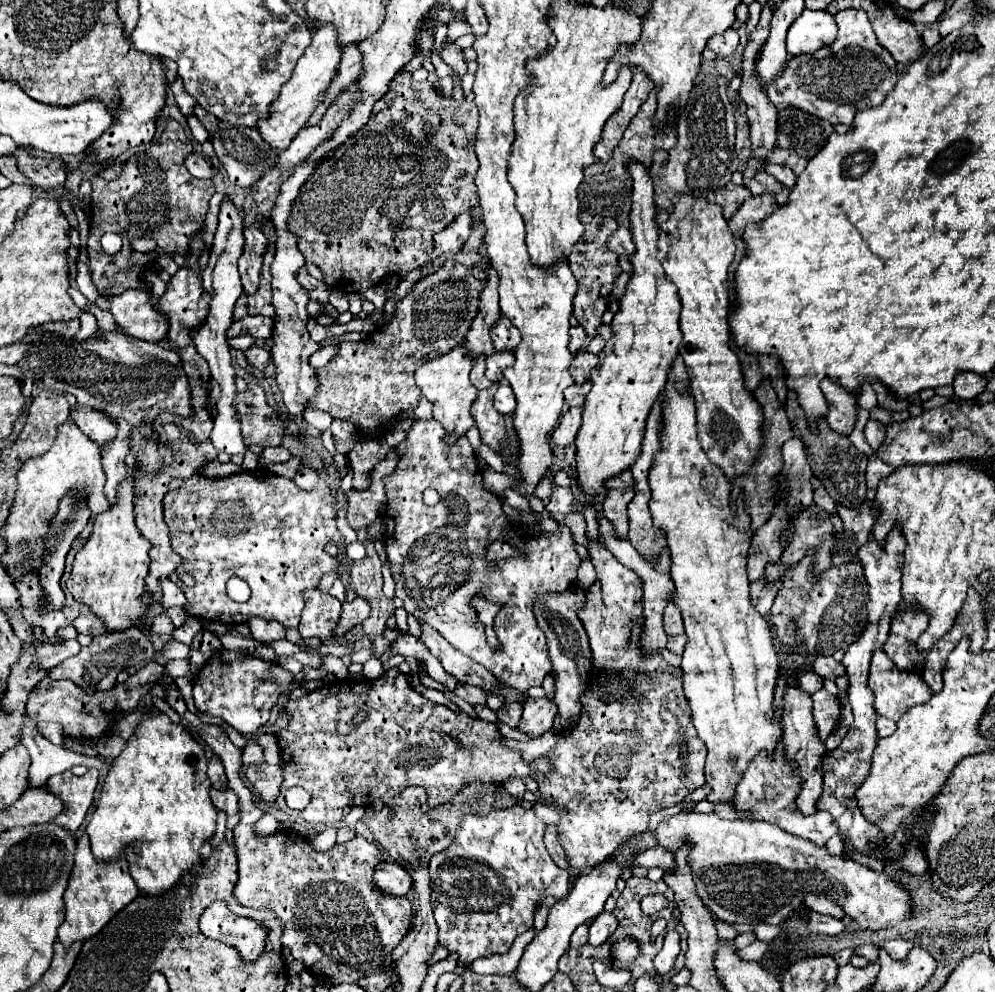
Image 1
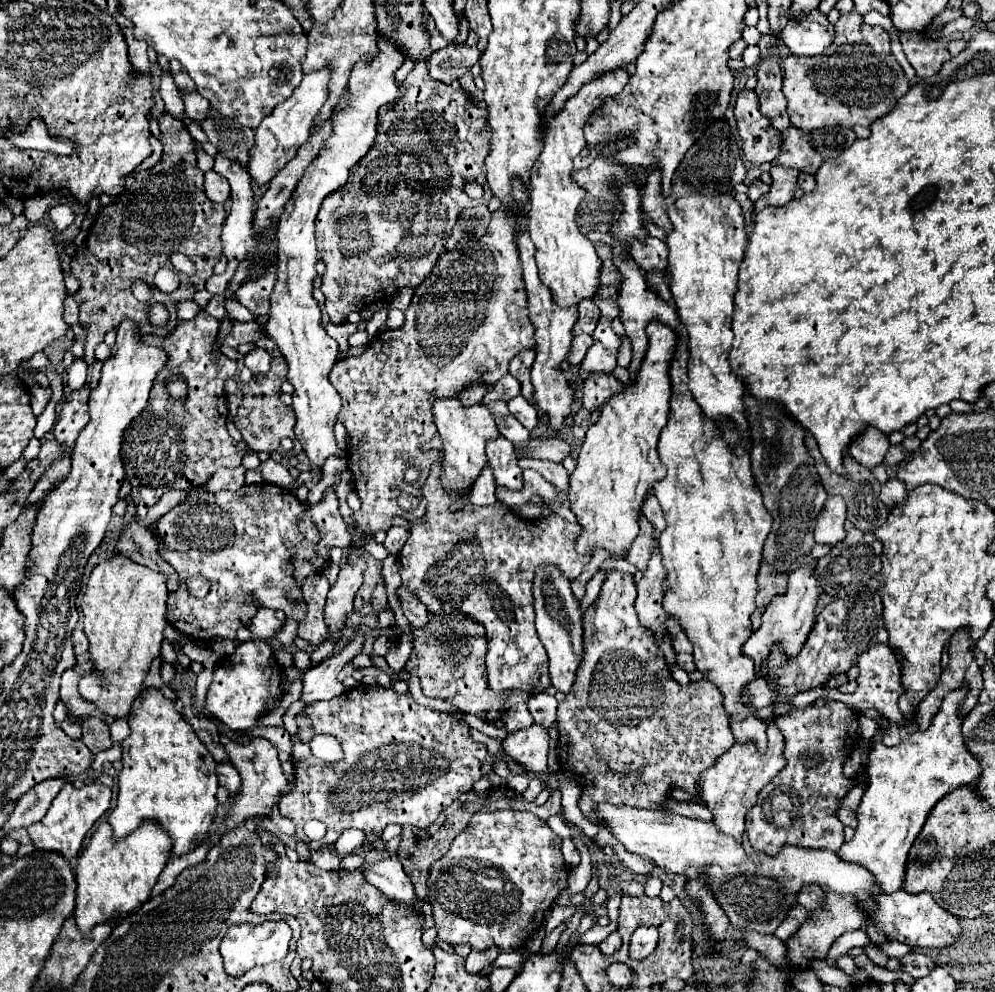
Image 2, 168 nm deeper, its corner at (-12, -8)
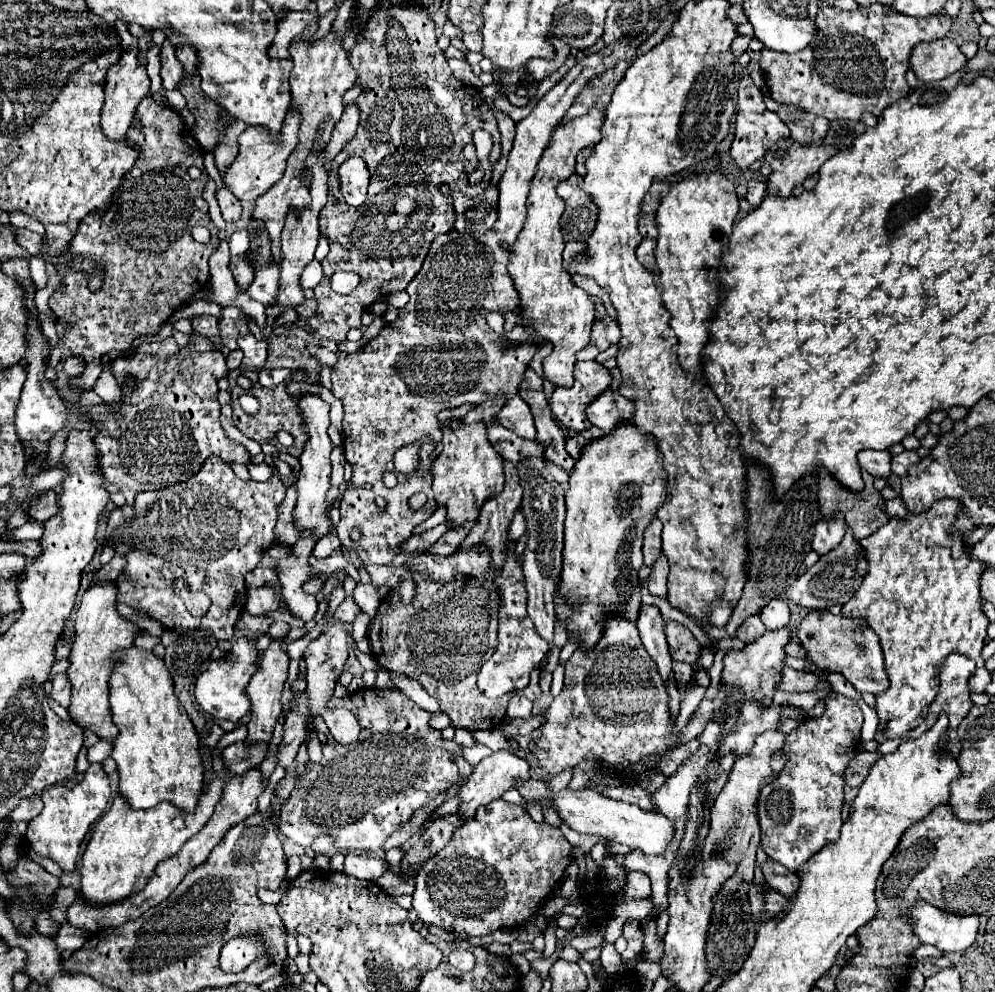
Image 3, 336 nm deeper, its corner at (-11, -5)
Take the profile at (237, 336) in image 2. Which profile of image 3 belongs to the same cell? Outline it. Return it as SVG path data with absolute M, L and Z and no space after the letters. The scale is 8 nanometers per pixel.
M211 315L193 317L193 331L207 337L219 337L219 319Z

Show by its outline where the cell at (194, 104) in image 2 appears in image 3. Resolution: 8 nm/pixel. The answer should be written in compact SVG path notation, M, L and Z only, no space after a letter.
M165 41L161 47L161 77L165 89L179 89L179 83L183 81L183 67L179 65L175 57L175 47Z

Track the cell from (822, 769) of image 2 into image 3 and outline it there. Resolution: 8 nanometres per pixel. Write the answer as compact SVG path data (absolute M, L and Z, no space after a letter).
M835 693L831 699L825 701L825 713L821 717L815 717L807 721L803 727L791 731L791 735L785 741L785 747L781 749L781 755L787 759L787 763L775 775L775 779L761 789L757 801L761 847L769 855L769 859L779 861L789 871L799 871L799 867L807 863L807 859L811 859L823 845L839 839L839 829L843 825L841 807L843 807L845 769L849 761L855 757L855 747L861 737L861 725L863 725L863 715L859 705Z

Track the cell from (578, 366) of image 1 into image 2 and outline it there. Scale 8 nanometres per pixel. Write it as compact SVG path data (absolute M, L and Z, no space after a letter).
M596 374L590 376L584 382L584 396L582 396L582 406L588 412L594 412L600 408L604 402L608 402L612 396L616 396L622 390L622 384L614 376L606 374Z

